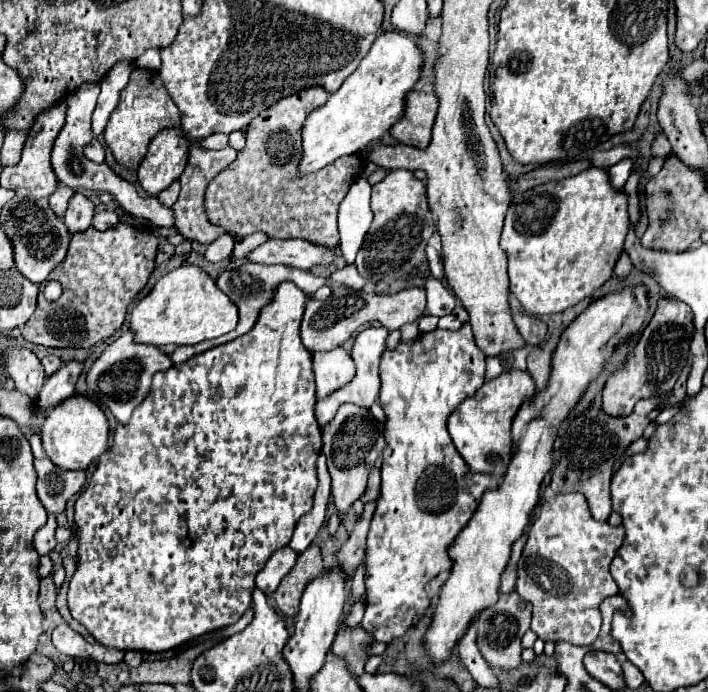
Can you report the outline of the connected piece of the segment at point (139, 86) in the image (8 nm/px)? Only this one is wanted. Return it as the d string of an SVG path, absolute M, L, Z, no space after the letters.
M136 67L130 75L128 85L120 91L118 107L112 111L110 121L104 129L104 141L120 163L128 165L130 169L138 169L154 135L160 133L162 129L178 125L180 125L180 111L174 105L172 97L168 95L158 71Z

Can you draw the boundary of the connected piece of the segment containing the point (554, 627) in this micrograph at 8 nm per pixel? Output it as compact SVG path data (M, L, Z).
M582 493L550 495L544 499L534 523L528 529L528 541L518 563L518 595L522 597L522 601L528 601L532 605L532 631L542 641L570 641L574 645L590 645L590 641L596 641L602 623L598 605L604 597L616 595L618 589L614 585L614 579L610 577L608 567L622 541L622 527L612 527L590 517Z

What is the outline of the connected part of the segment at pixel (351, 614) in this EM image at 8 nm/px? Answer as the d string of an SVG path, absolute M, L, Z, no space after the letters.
M358 601L350 607L350 611L344 615L344 625L346 627L356 627L362 621L362 613L364 613L364 601Z

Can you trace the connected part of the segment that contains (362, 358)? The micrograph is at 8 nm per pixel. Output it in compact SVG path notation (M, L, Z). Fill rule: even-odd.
M368 327L364 331L358 333L354 347L352 347L352 359L356 363L356 375L354 379L340 387L338 391L328 395L324 399L317 400L315 405L315 415L321 427L327 425L334 417L335 412L344 403L354 403L358 407L368 409L376 399L378 399L378 389L380 389L380 377L378 377L378 365L380 365L380 355L386 349L386 337L388 337L388 329L384 327Z

